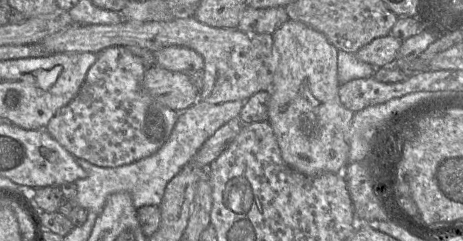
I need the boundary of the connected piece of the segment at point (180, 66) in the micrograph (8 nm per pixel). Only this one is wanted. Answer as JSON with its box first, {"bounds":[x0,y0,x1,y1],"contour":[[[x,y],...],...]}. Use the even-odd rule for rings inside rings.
{"bounds":[153,46,204,73],"contour":[[[169,46],[153,53],[157,66],[173,72],[185,73],[204,68],[203,57],[187,47]]]}

